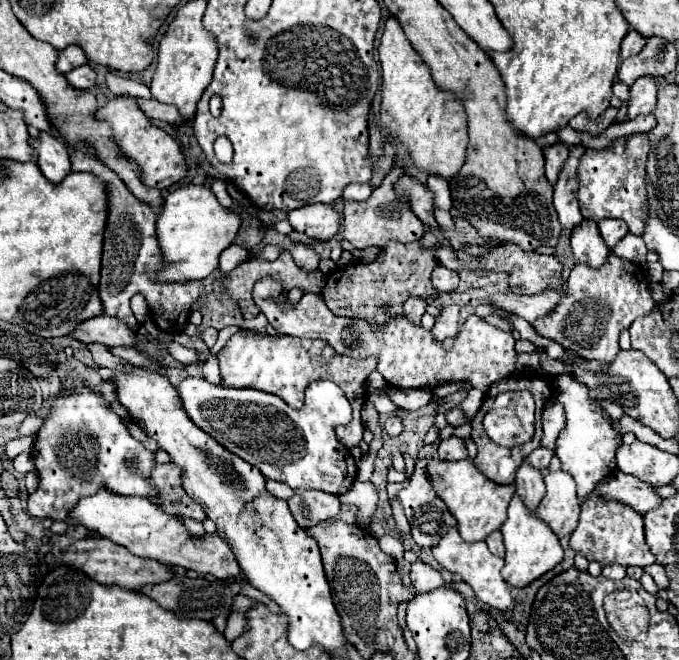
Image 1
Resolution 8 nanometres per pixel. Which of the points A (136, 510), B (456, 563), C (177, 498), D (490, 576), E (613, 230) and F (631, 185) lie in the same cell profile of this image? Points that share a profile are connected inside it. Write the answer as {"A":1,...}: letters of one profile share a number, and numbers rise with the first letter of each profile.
{"A":1,"B":2,"C":3,"D":2,"E":4,"F":5}

